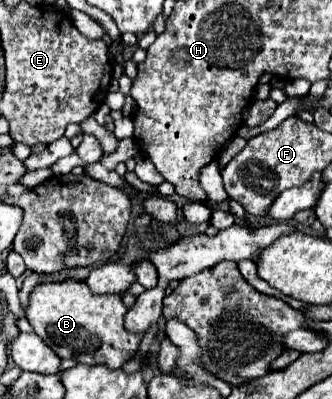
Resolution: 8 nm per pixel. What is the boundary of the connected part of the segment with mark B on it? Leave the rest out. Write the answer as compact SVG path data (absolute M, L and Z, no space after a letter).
M68 278L62 282L46 282L38 286L30 296L28 322L34 332L46 340L54 350L72 350L56 352L62 358L74 358L80 364L106 364L110 370L118 370L128 358L138 350L140 336L132 336L124 330L126 306L122 304L120 294L92 294L84 280Z

